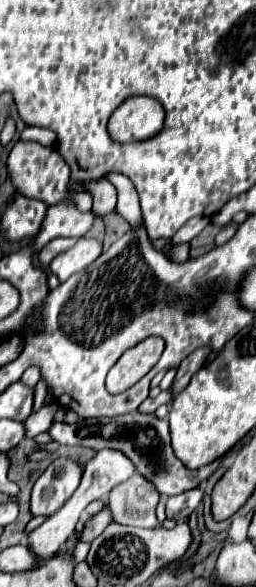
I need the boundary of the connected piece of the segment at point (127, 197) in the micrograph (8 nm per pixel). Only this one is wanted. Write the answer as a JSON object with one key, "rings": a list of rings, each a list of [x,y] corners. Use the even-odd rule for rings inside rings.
{"rings":[[[109,173],[109,181],[117,187],[119,201],[117,201],[117,213],[123,215],[131,225],[141,219],[141,209],[139,209],[139,199],[137,191],[133,189],[133,183],[119,173]]]}

